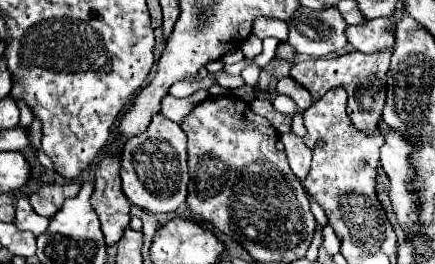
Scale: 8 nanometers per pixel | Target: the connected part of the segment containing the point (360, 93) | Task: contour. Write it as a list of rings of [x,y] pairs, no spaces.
[[[382,50],[378,54],[350,52],[336,58],[304,60],[290,68],[290,78],[294,82],[300,82],[300,86],[310,92],[314,102],[322,94],[326,94],[328,88],[342,86],[348,92],[348,116],[352,124],[364,134],[372,134],[382,120],[382,110],[386,102],[386,72],[390,66],[390,56],[392,56],[392,50]]]

